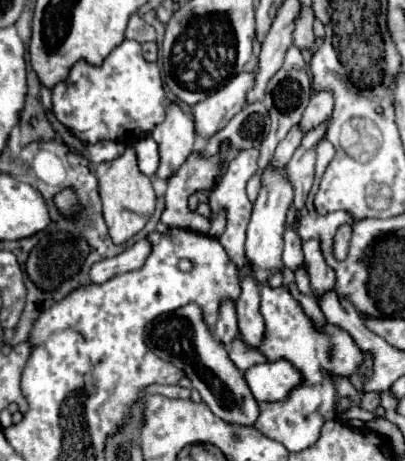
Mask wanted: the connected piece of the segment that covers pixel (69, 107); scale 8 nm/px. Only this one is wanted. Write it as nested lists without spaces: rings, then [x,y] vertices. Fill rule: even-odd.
[[[129,39],[117,45],[101,67],[79,61],[71,69],[69,79],[53,87],[53,113],[57,121],[65,125],[81,143],[111,139],[135,145],[165,119],[167,107],[169,99],[165,97],[157,63],[145,61],[141,55],[141,45]],[[91,69],[99,69],[99,75],[91,77]],[[77,87],[81,87],[81,93],[71,95],[71,91]]]

